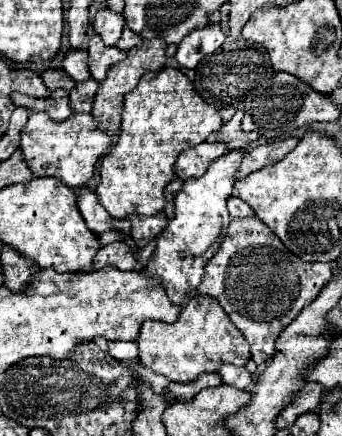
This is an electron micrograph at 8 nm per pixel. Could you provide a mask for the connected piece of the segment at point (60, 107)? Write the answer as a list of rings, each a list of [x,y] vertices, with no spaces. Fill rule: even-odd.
[[[63,91],[63,95],[61,95],[61,99],[59,99],[59,103],[57,105],[51,105],[51,107],[47,107],[47,113],[51,115],[51,119],[55,119],[55,121],[65,121],[73,111],[71,111],[71,107],[69,107],[69,95]]]

